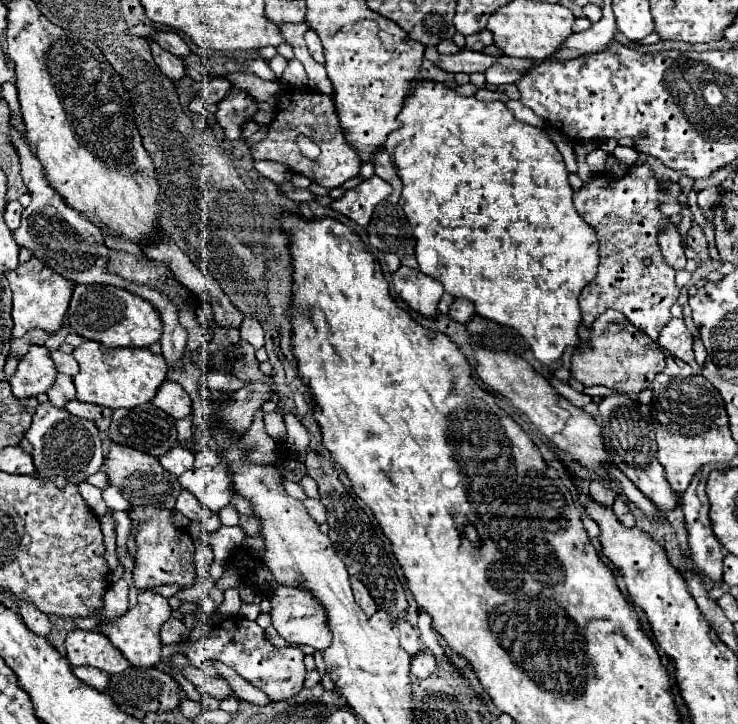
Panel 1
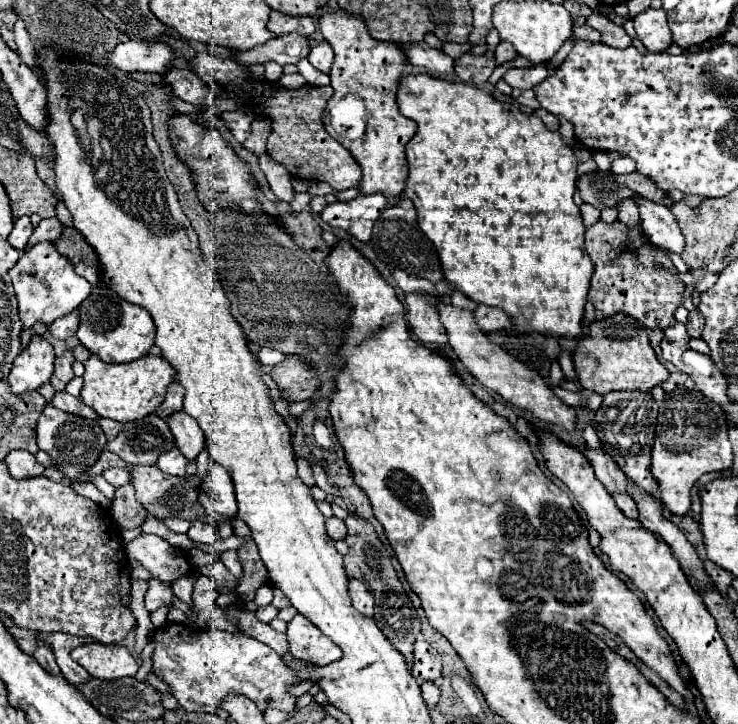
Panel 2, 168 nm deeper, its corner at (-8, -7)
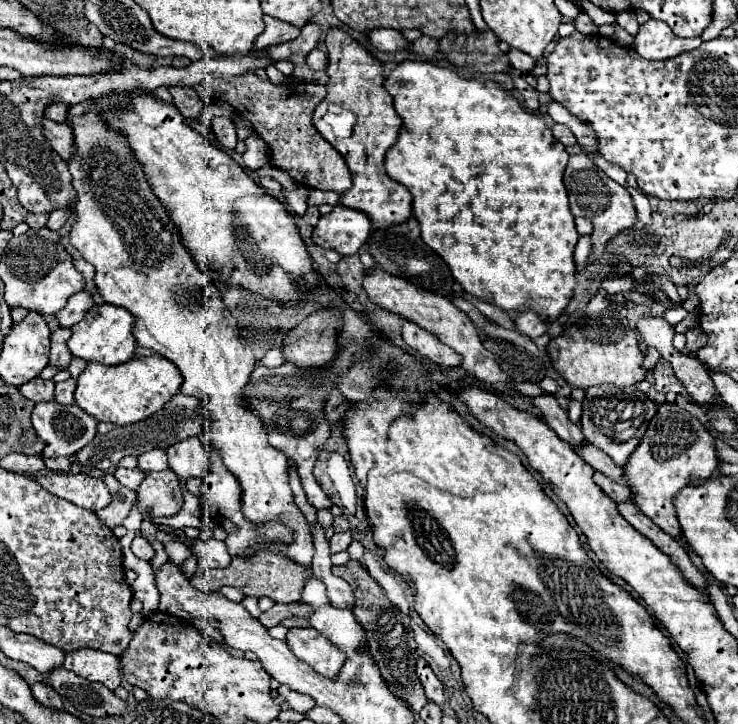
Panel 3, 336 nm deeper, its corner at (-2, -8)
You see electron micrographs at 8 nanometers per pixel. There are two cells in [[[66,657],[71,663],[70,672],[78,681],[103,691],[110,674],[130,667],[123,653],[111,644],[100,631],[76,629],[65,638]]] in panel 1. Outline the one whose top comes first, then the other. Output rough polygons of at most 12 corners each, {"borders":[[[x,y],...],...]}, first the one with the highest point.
{"borders":[[[76,629],[71,666],[117,674],[131,666],[100,631]],[[71,666],[78,681],[103,691],[110,674],[90,666]]]}

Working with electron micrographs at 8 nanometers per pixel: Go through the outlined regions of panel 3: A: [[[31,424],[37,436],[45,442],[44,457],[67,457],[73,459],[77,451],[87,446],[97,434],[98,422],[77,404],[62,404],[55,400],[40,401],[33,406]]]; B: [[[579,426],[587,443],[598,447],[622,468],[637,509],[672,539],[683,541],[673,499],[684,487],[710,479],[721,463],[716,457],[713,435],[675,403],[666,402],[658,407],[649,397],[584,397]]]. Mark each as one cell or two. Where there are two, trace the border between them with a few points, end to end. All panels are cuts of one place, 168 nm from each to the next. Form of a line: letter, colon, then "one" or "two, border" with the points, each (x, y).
A: one
B: two, border (658, 407), (638, 441), (638, 445), (630, 453), (622, 468)

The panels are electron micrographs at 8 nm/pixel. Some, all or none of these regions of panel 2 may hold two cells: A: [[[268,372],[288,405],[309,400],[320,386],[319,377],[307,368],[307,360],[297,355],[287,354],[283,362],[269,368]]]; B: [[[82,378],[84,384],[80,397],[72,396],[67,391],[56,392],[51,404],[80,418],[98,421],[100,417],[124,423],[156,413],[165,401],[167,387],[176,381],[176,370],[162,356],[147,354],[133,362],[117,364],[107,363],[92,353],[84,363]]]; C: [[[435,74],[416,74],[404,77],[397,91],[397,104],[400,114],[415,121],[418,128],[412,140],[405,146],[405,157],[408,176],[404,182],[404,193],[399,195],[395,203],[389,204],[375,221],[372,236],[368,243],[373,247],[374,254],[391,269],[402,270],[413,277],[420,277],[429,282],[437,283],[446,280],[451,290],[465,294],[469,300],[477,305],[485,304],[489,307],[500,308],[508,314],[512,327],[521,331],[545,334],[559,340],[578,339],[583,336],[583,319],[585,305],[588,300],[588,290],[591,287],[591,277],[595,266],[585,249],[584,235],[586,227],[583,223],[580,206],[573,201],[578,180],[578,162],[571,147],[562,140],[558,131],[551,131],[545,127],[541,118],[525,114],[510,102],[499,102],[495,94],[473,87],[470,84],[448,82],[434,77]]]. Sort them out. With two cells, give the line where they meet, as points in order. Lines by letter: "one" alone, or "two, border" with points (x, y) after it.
A: one
B: two, border (80, 397), (89, 406), (99, 416)
C: two, border (404, 192), (412, 203), (419, 229), (436, 250), (444, 278)

